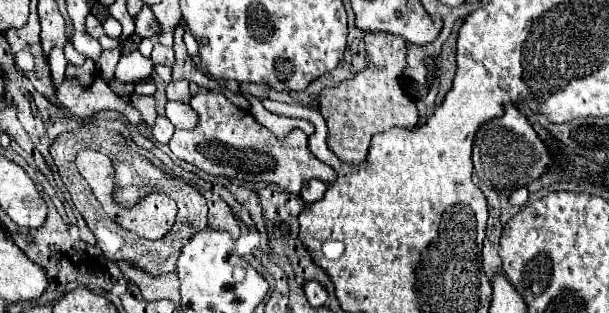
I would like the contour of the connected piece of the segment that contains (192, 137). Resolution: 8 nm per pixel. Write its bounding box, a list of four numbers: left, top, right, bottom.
[169,92,335,194]

